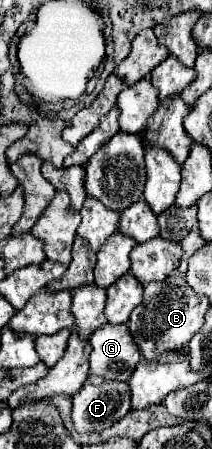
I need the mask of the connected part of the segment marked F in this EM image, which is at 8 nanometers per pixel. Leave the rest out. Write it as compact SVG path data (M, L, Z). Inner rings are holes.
M87 377L79 393L73 395L71 419L77 433L99 433L113 427L131 411L129 385Z

